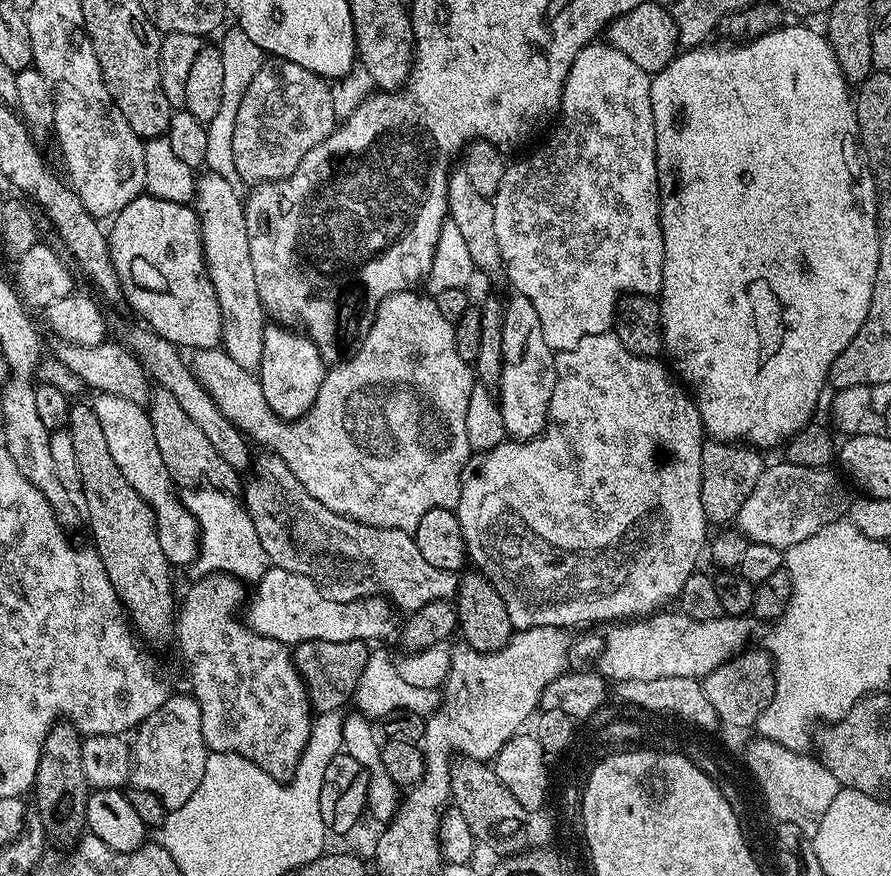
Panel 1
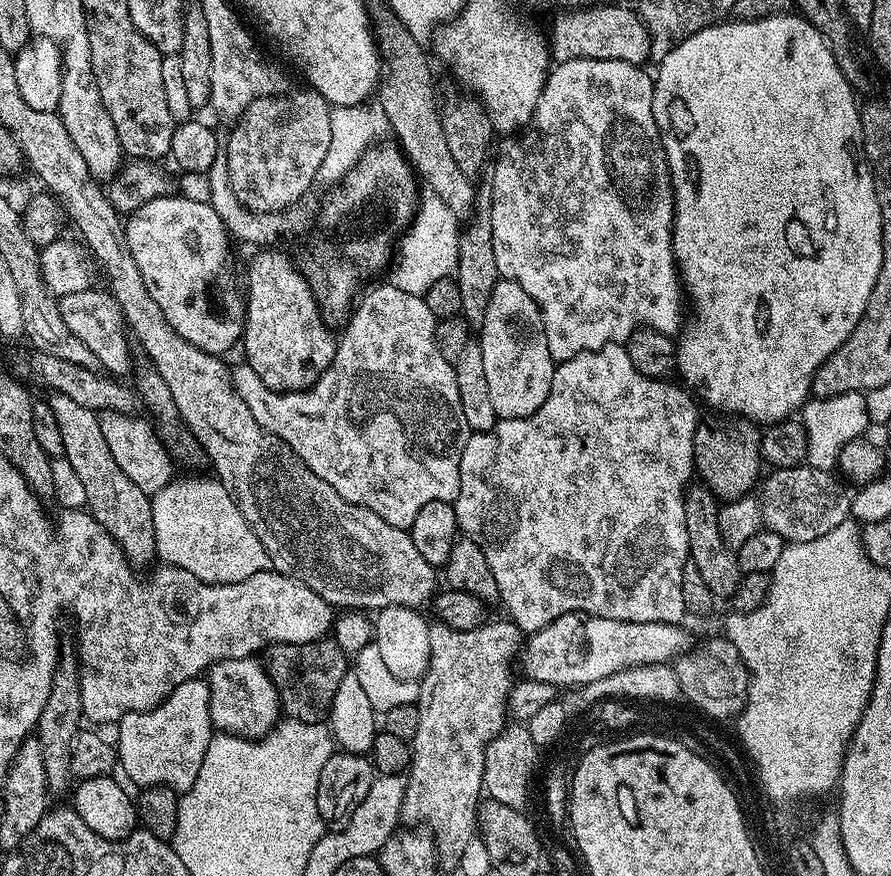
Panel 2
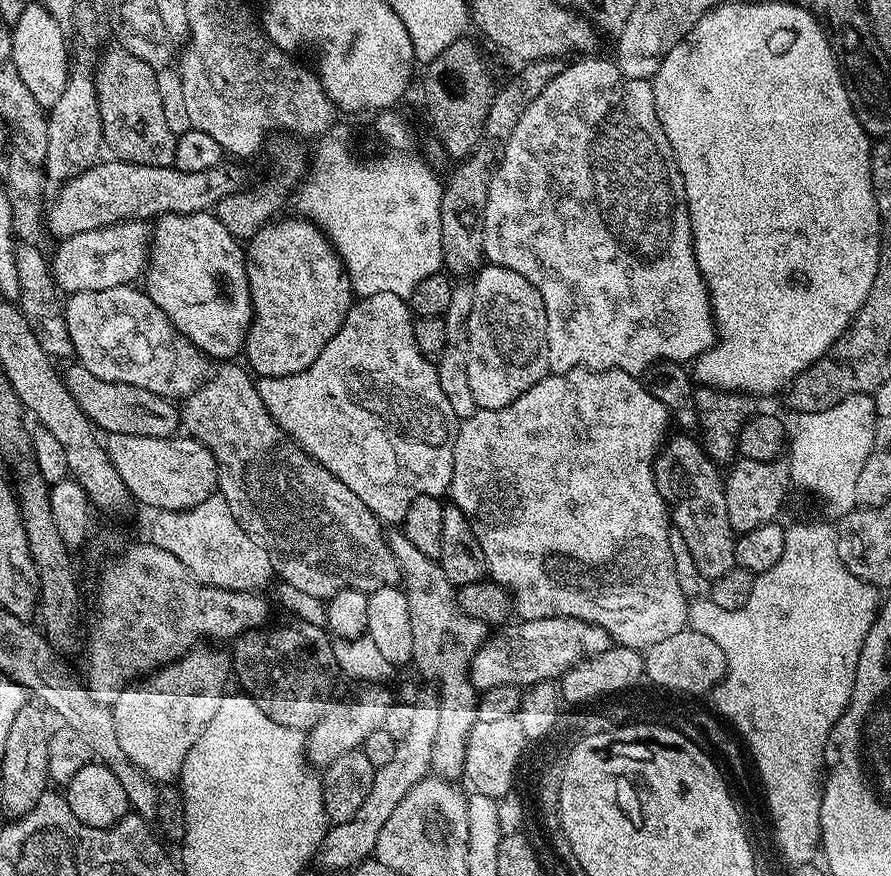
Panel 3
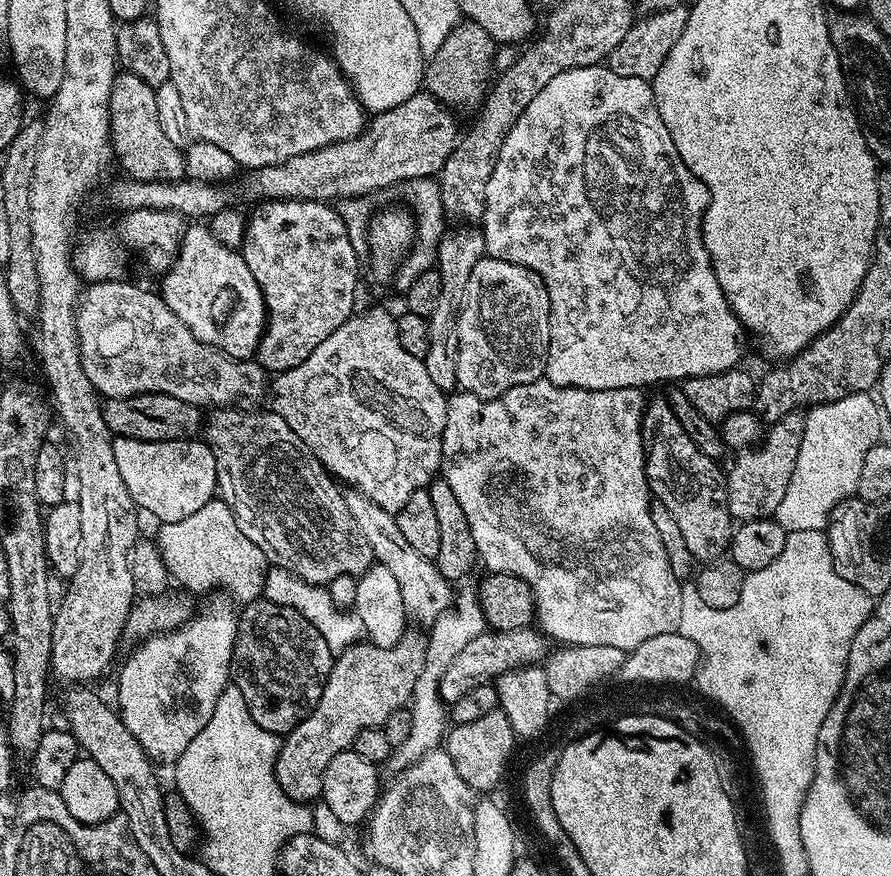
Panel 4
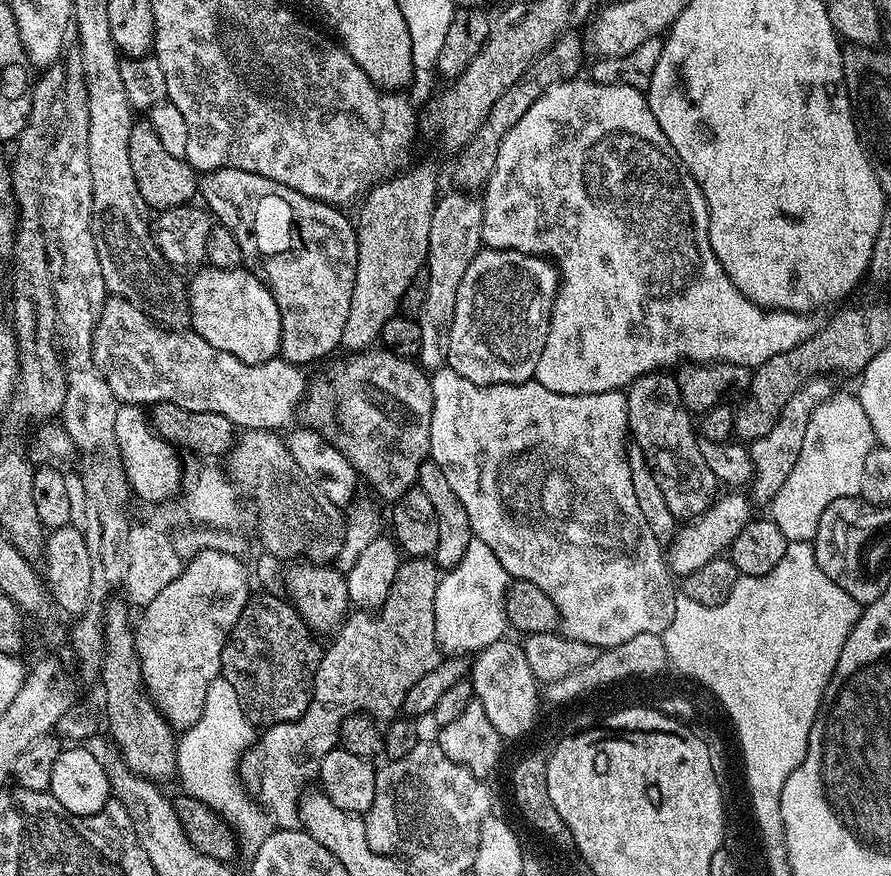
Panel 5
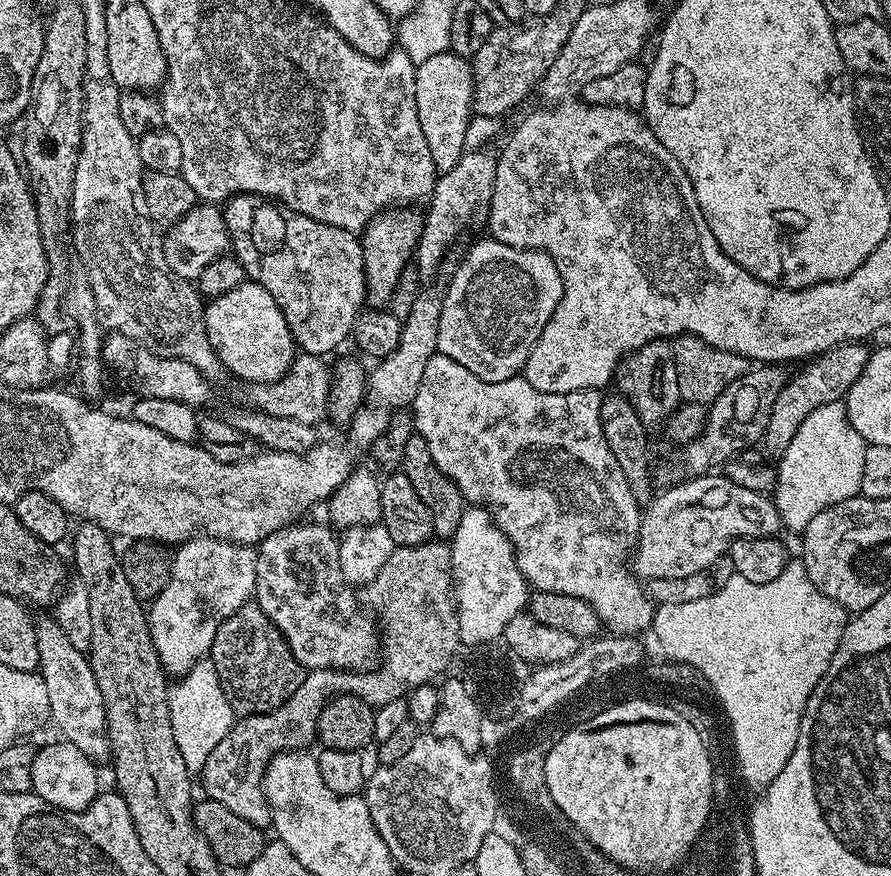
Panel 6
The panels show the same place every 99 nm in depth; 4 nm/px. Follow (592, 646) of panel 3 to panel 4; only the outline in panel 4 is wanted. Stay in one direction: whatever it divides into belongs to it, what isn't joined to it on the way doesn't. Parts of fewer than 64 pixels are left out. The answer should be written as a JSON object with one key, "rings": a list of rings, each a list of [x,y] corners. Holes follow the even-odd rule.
{"rings":[[[530,626],[522,630],[485,630],[464,646],[443,673],[439,682],[441,700],[451,704],[464,692],[469,692],[474,686],[489,684],[499,678],[502,673],[510,672],[514,668],[541,663],[550,650],[547,643],[549,644],[547,637],[541,631]]]}

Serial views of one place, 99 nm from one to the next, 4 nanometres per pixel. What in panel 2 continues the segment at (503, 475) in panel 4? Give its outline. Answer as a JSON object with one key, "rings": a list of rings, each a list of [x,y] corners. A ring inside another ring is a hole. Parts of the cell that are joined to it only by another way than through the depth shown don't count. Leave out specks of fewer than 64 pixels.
{"rings":[[[607,344],[593,352],[583,352],[569,360],[559,361],[550,394],[534,414],[517,420],[497,419],[496,425],[488,432],[473,432],[469,435],[462,450],[460,489],[454,502],[456,522],[459,531],[478,542],[482,554],[486,554],[486,562],[490,562],[490,570],[494,573],[494,582],[498,582],[499,603],[504,604],[505,610],[509,612],[505,613],[521,632],[534,633],[554,622],[560,615],[571,612],[621,619],[622,622],[680,624],[684,620],[682,618],[685,618],[686,611],[682,600],[682,572],[690,561],[684,493],[694,476],[694,430],[698,411],[693,393],[679,383],[672,383],[671,379],[651,380],[646,374],[634,370],[634,362],[630,362],[627,347]]]}

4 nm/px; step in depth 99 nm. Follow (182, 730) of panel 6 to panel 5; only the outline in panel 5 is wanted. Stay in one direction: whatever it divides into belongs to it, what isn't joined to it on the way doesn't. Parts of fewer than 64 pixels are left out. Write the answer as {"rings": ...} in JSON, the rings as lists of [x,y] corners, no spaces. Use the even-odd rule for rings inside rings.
{"rings":[[[223,678],[210,682],[206,702],[198,722],[179,733],[176,745],[176,776],[185,793],[206,802],[236,834],[236,843],[245,857],[251,858],[270,831],[270,817],[251,795],[243,792],[238,775],[240,757],[254,743],[254,726],[242,714],[234,686]]]}

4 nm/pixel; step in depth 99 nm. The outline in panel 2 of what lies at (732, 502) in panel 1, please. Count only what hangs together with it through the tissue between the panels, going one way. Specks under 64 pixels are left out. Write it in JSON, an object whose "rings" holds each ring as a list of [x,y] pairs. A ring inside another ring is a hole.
{"rings":[[[731,414],[701,415],[694,430],[694,465],[699,483],[709,488],[717,501],[727,502],[749,495],[761,479],[760,458],[761,429],[745,416]]]}

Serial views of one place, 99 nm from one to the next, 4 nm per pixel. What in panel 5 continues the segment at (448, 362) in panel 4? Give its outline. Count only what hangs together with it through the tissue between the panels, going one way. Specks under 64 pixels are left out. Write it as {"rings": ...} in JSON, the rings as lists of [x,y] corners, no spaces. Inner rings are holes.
{"rings":[[[463,190],[451,191],[448,193],[445,191],[439,197],[433,208],[433,217],[430,219],[430,242],[426,263],[428,280],[423,281],[424,297],[418,317],[422,334],[418,363],[425,370],[442,368],[448,363],[450,326],[454,322],[454,302],[458,300],[458,286],[462,286],[462,274],[466,274],[470,262],[474,262],[484,244],[483,203],[475,195]]]}

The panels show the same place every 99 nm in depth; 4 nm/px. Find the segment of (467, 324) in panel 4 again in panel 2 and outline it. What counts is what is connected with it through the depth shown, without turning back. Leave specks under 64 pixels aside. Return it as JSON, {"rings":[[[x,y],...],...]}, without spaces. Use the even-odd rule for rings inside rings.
{"rings":[[[501,279],[490,294],[486,318],[478,329],[482,350],[482,370],[486,370],[486,386],[490,386],[490,402],[501,420],[517,420],[534,414],[546,402],[552,389],[557,361],[546,346],[546,326],[540,308],[518,286],[518,282]]]}

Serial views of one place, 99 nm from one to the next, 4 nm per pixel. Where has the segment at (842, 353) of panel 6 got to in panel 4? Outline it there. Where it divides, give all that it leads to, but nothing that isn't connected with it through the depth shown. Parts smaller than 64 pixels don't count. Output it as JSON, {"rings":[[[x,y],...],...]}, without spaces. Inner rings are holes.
{"rings":[[[797,410],[787,412],[765,431],[763,440],[754,448],[737,451],[732,460],[732,469],[727,469],[728,513],[733,521],[767,520],[775,517],[786,488],[790,483],[798,460],[799,446],[803,438],[805,413]]]}

